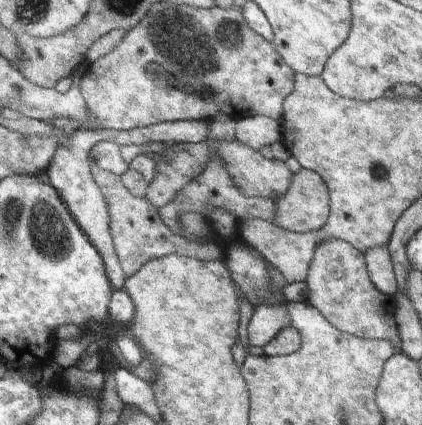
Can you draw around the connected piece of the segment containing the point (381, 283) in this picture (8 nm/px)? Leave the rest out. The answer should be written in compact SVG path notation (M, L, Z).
M385 245L371 247L363 253L371 282L384 295L396 297L399 287L391 263L391 255Z

